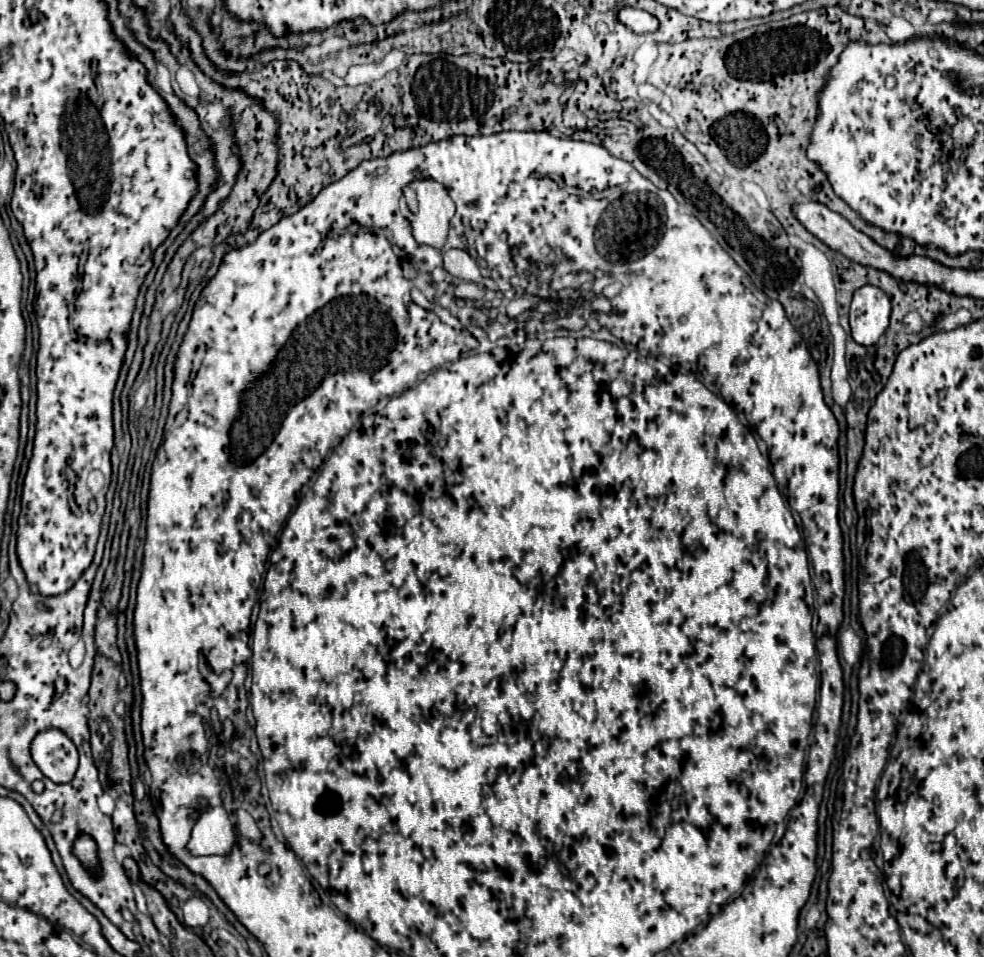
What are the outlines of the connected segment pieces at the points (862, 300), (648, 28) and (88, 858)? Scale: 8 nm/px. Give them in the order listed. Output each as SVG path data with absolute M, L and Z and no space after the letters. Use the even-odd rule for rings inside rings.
M863 285L853 293L851 335L859 345L875 345L889 327L889 297L873 285Z
M623 7L619 11L619 21L625 23L629 29L635 33L651 33L659 29L659 19L653 17L651 13L643 9L633 9L633 7Z
M91 837L75 839L75 855L79 857L79 861L83 861L83 865L87 865L87 869L91 869L91 873L95 873L97 845L95 845L95 841L91 841Z

